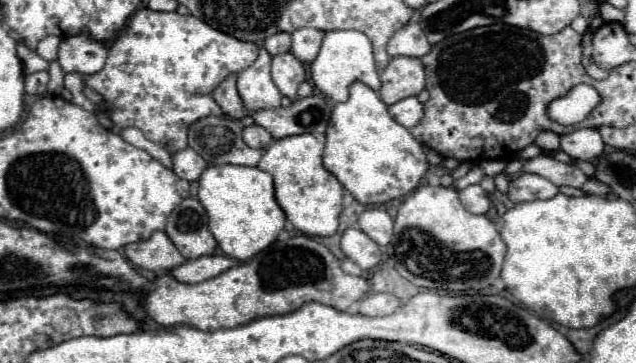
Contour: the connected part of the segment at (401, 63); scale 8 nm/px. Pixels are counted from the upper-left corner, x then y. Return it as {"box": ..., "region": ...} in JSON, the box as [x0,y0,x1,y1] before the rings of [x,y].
{"box":[379,57,425,105],"region":[[[393,57],[381,73],[379,97],[393,105],[405,97],[419,95],[425,89],[425,67],[421,59]]]}

